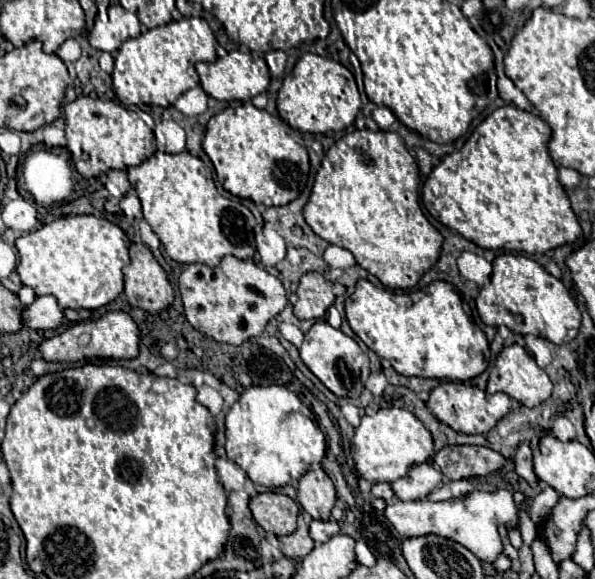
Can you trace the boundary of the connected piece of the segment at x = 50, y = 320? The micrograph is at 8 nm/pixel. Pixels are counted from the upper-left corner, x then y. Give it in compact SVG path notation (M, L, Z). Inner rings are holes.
M37 296L33 304L23 308L21 320L33 330L55 330L63 320L63 310L53 296Z

